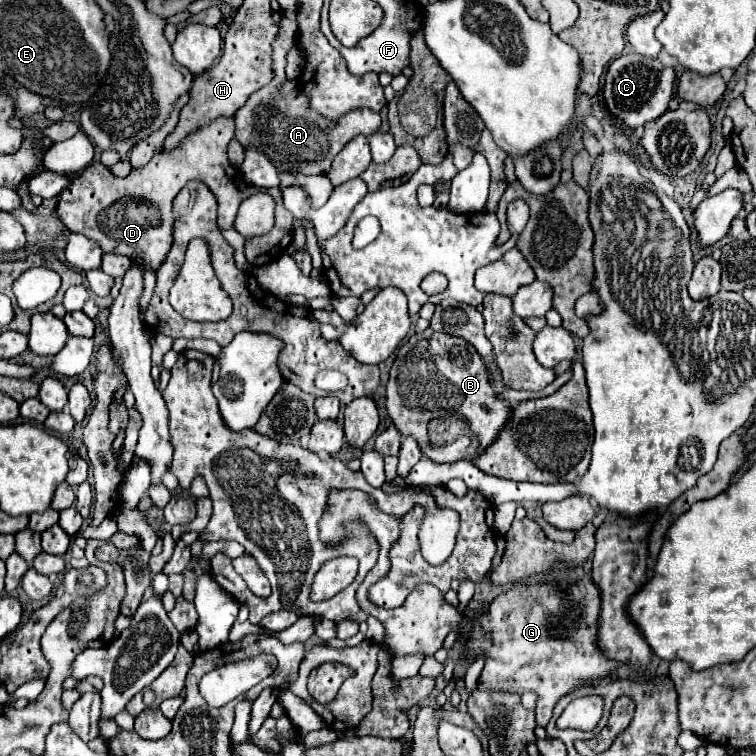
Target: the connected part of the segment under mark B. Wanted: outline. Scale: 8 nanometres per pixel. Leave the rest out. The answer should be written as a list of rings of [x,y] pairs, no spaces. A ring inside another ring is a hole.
[[[425,329],[409,337],[395,357],[387,381],[387,413],[401,433],[389,425],[375,439],[375,451],[381,455],[399,455],[401,435],[411,435],[417,439],[423,455],[437,463],[453,463],[459,459],[477,459],[477,455],[481,455],[499,437],[505,423],[509,423],[511,405],[509,401],[499,399],[499,393],[491,385],[491,373],[471,343],[449,333]]]

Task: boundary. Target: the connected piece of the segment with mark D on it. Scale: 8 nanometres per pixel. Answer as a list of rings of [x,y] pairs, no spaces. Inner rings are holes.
[[[219,117],[215,123],[209,123],[207,127],[189,135],[175,153],[169,155],[169,153],[161,151],[147,165],[131,169],[131,173],[123,179],[111,175],[109,169],[105,169],[101,163],[91,163],[89,169],[83,169],[81,175],[75,177],[73,185],[59,195],[59,203],[57,203],[57,209],[55,209],[57,217],[61,219],[61,223],[71,233],[81,233],[81,235],[97,241],[99,247],[105,253],[121,253],[121,255],[127,255],[127,257],[135,255],[135,259],[141,261],[141,265],[145,269],[149,269],[149,267],[157,269],[163,263],[165,255],[169,253],[169,247],[171,247],[171,241],[173,241],[173,235],[171,235],[171,227],[173,227],[171,201],[189,179],[203,181],[209,187],[209,191],[213,191],[213,195],[219,203],[217,225],[221,229],[231,229],[241,201],[259,191],[257,187],[251,187],[249,183],[245,183],[243,177],[239,175],[239,169],[233,167],[227,159],[227,147],[231,143],[231,139],[235,137],[233,131],[235,131],[235,119]]]

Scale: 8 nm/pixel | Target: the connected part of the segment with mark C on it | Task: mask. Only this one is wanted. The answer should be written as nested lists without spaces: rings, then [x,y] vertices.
[[[629,51],[609,63],[603,97],[607,109],[615,119],[619,119],[629,129],[637,129],[647,121],[661,117],[667,111],[669,101],[673,97],[673,85],[675,85],[675,71],[671,67],[663,67],[659,59],[651,59],[647,55]]]

